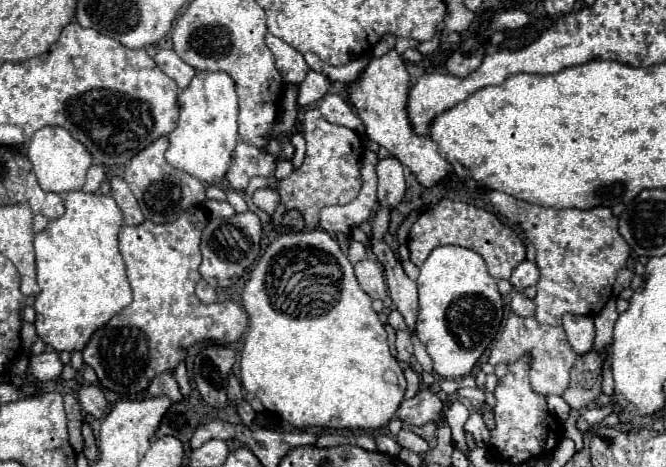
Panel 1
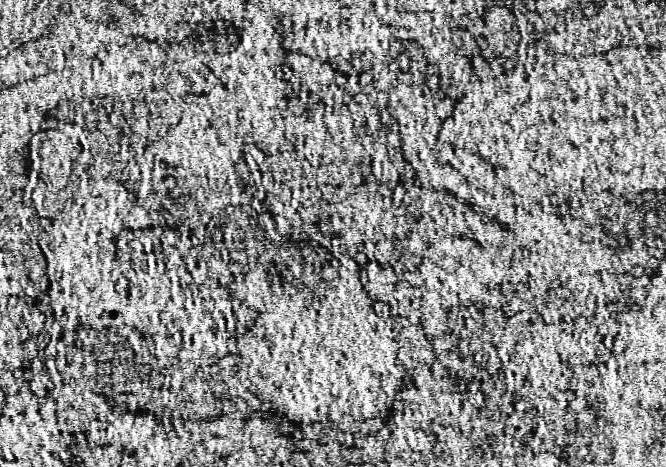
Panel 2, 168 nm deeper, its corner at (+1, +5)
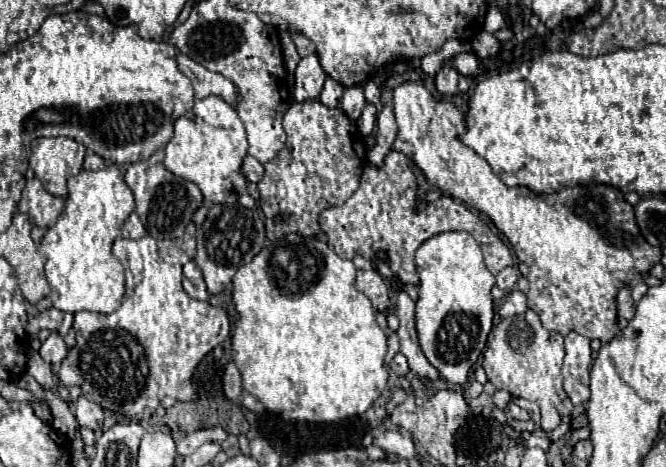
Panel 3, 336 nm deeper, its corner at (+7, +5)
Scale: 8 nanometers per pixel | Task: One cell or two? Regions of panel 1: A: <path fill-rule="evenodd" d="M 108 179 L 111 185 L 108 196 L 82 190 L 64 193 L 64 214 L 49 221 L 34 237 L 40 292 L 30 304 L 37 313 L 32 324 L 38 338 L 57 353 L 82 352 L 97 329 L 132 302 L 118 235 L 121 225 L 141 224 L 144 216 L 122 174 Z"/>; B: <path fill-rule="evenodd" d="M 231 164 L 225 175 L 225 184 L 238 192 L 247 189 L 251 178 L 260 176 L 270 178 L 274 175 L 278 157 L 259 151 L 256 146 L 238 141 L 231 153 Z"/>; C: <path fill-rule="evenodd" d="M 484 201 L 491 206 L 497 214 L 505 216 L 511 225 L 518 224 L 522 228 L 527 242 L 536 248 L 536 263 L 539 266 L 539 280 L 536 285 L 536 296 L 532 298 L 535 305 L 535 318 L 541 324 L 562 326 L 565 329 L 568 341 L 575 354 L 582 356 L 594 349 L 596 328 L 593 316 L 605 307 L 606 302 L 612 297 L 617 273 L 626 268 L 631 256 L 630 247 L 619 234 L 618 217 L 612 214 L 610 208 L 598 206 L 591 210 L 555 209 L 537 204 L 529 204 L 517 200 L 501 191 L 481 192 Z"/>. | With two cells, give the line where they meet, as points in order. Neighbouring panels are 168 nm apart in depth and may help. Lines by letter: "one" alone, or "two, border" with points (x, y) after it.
A: two, border (110, 194), (120, 210), (124, 224)
B: one
C: two, border (592, 316), (590, 314), (584, 315), (567, 312), (561, 318), (562, 325)

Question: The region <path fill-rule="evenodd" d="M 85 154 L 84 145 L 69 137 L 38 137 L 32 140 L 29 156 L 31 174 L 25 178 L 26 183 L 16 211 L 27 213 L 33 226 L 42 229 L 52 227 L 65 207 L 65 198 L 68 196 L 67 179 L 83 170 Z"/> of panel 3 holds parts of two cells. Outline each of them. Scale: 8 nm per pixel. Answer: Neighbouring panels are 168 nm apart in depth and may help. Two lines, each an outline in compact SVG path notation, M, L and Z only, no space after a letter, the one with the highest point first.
M38 137L32 140L29 171L46 191L66 198L67 179L83 170L84 145L69 137Z
M32 174L27 175L25 180L16 211L27 213L33 226L49 229L64 210L65 198L48 193L42 182Z

